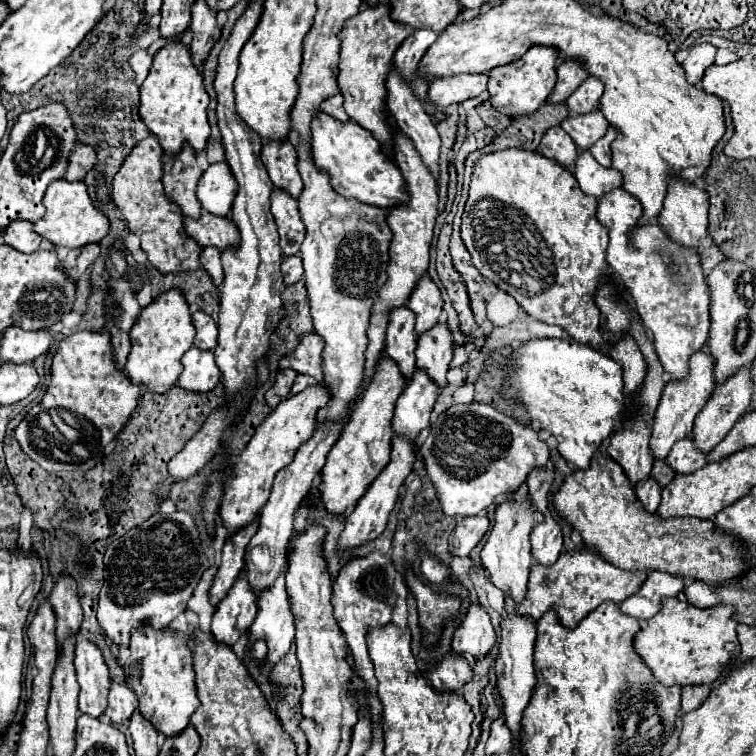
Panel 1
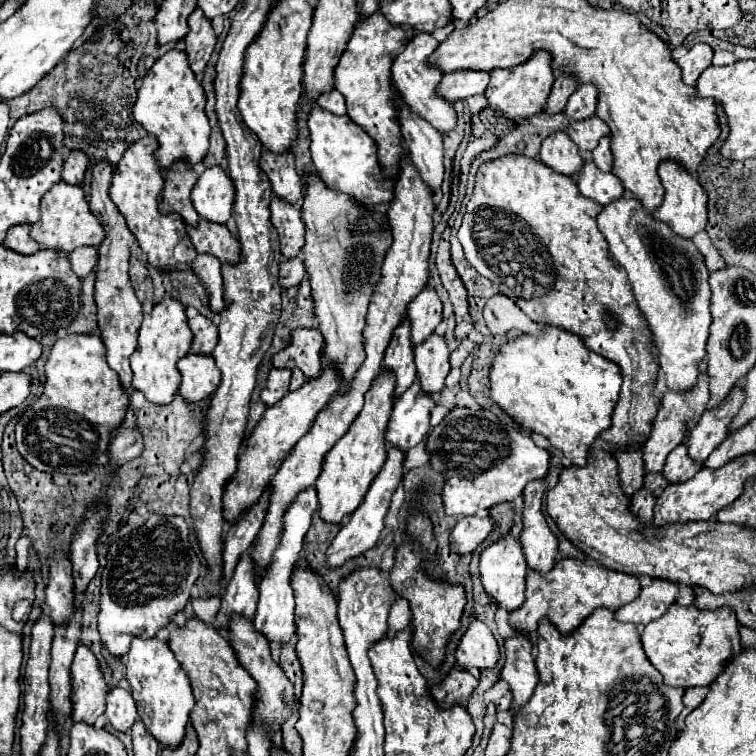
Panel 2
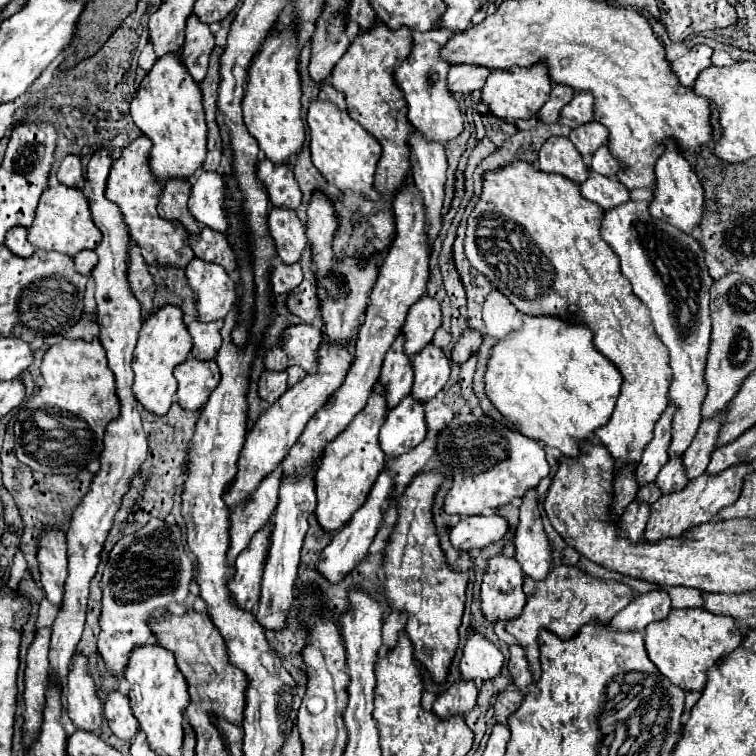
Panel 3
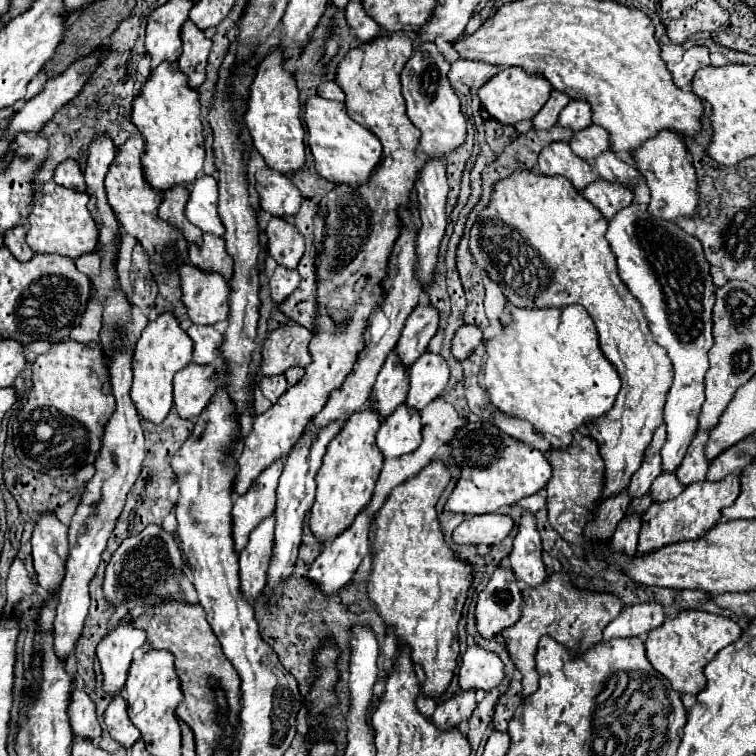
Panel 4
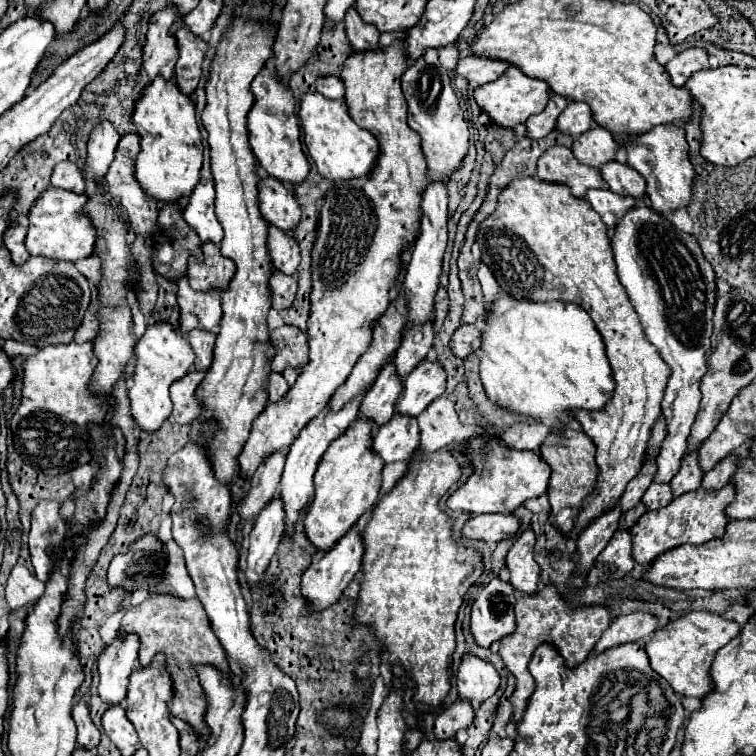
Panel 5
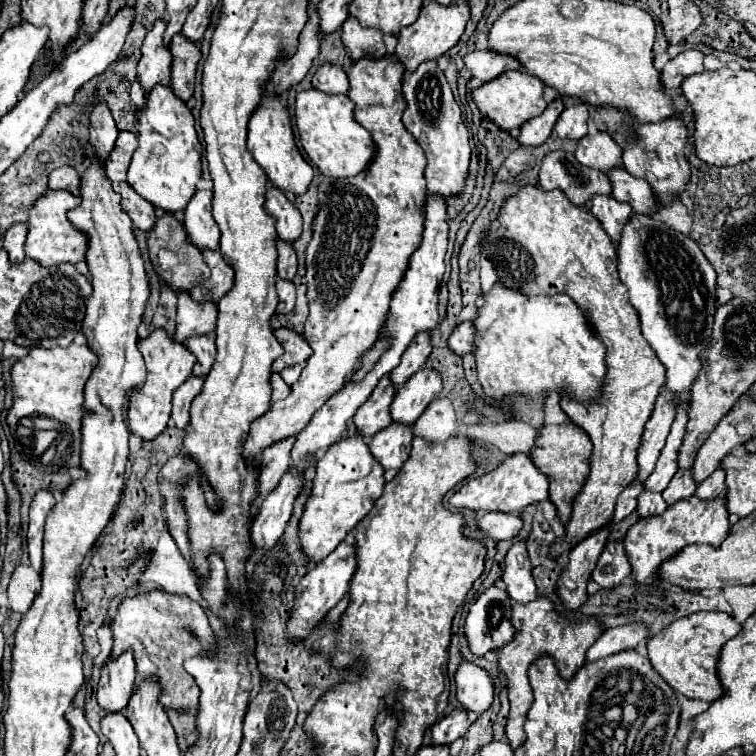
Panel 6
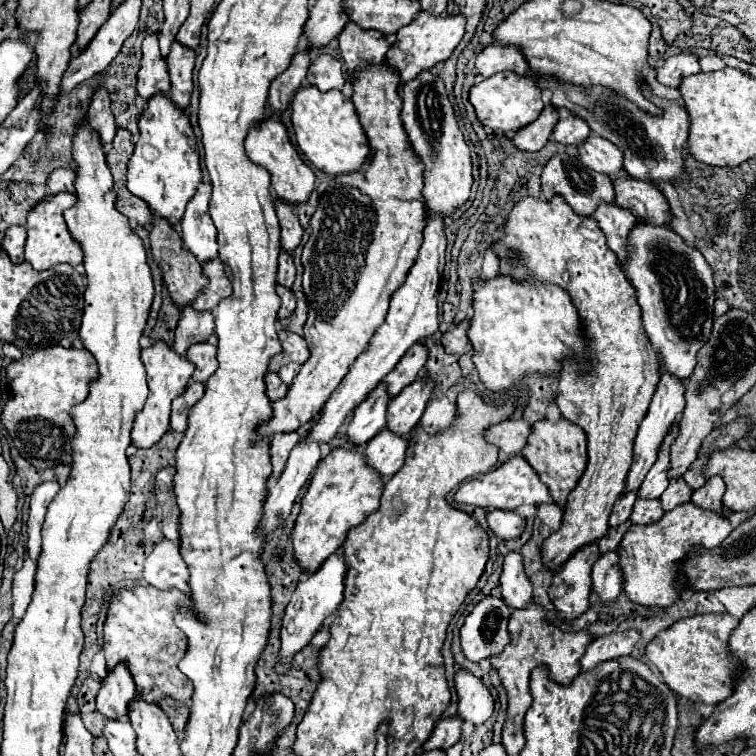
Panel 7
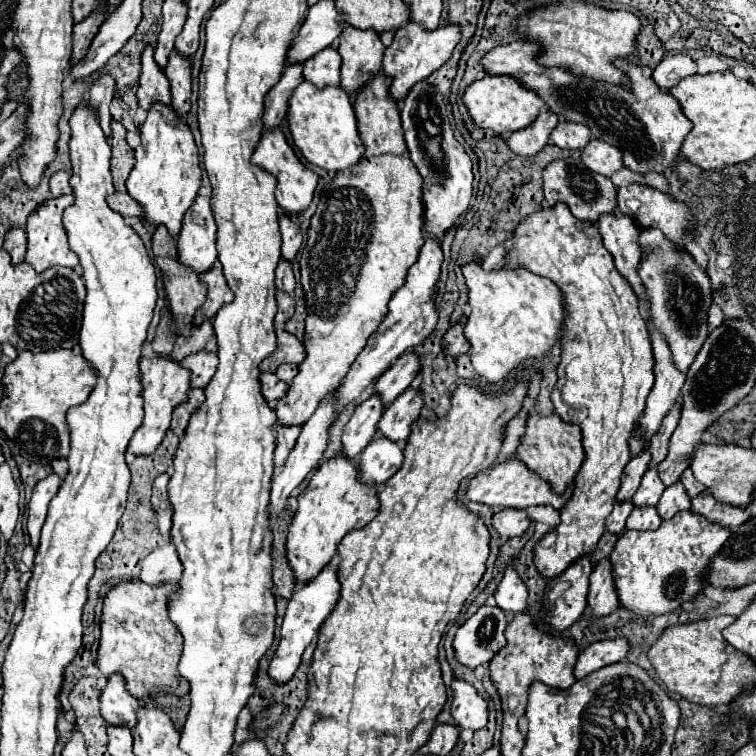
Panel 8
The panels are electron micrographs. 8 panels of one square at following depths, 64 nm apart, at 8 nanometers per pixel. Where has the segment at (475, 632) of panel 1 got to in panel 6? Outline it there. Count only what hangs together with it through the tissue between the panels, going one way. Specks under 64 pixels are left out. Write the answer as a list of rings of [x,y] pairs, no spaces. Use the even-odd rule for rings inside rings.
[[[462,662],[454,674],[456,698],[468,714],[482,716],[494,698],[492,678],[472,662]]]

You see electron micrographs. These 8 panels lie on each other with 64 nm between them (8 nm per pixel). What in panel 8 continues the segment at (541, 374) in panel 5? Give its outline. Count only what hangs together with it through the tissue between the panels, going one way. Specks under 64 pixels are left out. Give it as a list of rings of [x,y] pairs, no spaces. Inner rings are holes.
[[[480,260],[462,266],[462,274],[468,286],[468,304],[472,308],[464,324],[464,334],[472,346],[472,366],[482,378],[500,382],[526,358],[544,356],[556,340],[560,340],[564,308],[558,286],[550,280],[532,274],[522,266],[486,272],[482,270]]]

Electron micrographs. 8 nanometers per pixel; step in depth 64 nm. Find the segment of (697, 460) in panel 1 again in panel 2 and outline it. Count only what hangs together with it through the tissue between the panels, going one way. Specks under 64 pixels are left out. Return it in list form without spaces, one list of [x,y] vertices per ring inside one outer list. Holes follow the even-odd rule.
[[[678,444],[678,448],[674,448],[674,452],[670,452],[670,456],[666,458],[666,466],[662,470],[662,476],[666,478],[666,482],[678,484],[678,482],[690,480],[700,468],[702,468],[700,464],[694,464],[686,456],[686,444]]]

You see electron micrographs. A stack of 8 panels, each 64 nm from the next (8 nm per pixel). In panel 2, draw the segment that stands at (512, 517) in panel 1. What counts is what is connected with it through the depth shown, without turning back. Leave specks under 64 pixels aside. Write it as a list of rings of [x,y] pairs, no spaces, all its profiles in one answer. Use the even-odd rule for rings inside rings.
[[[506,534],[500,542],[490,544],[488,548],[484,548],[484,552],[480,556],[480,574],[482,574],[484,592],[490,598],[490,602],[494,602],[496,606],[500,606],[508,612],[520,608],[520,604],[524,602],[526,572],[528,572],[528,568],[526,568],[518,538],[512,538],[512,534]]]

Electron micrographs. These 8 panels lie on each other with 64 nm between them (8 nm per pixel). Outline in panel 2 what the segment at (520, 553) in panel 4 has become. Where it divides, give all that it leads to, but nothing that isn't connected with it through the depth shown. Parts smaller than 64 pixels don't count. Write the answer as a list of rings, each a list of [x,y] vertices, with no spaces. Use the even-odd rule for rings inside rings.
[[[534,480],[524,488],[524,508],[522,508],[522,532],[520,546],[528,568],[536,572],[550,572],[558,558],[558,540],[550,532],[544,512],[544,480]]]

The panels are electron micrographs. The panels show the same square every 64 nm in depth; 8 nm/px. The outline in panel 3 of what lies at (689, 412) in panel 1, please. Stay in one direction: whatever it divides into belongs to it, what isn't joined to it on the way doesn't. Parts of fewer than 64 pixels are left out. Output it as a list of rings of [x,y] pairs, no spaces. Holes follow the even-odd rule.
[[[672,404],[666,408],[664,416],[658,420],[658,424],[654,428],[654,438],[646,446],[646,450],[642,454],[642,460],[640,460],[640,464],[636,468],[636,482],[638,482],[640,488],[654,482],[660,468],[668,462],[666,448],[670,446],[670,414],[674,414]]]

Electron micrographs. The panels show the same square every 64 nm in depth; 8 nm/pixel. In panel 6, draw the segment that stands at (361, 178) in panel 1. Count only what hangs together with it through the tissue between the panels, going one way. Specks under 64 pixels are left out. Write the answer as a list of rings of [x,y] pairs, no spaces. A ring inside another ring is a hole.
[[[322,64],[312,74],[312,86],[314,88],[302,90],[296,96],[294,120],[300,134],[300,144],[322,174],[330,178],[356,176],[370,164],[374,156],[374,142],[370,132],[366,132],[354,120],[354,102],[346,96],[348,92],[346,72],[340,66]],[[316,88],[322,92],[318,92]]]

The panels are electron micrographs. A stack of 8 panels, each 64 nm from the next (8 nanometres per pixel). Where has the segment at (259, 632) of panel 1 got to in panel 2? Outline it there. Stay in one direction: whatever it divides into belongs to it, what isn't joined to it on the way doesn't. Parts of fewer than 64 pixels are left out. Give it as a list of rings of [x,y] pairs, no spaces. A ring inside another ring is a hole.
[[[308,486],[302,492],[298,492],[298,496],[292,500],[292,504],[286,508],[284,516],[282,516],[282,536],[280,536],[280,544],[272,554],[272,560],[266,568],[266,574],[260,578],[258,590],[260,590],[260,600],[258,600],[258,610],[254,616],[254,626],[272,642],[278,644],[286,644],[286,640],[290,640],[290,636],[296,632],[294,626],[294,592],[290,586],[290,578],[294,574],[294,568],[298,564],[298,556],[302,552],[304,546],[304,536],[310,528],[310,518],[314,514],[314,510],[318,508],[318,498],[316,498],[316,488]]]

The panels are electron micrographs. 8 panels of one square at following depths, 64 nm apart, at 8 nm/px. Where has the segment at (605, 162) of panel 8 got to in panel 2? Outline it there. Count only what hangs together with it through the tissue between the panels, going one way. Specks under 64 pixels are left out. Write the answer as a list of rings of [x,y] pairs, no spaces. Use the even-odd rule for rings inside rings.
[[[596,116],[588,118],[588,120],[578,120],[578,124],[570,124],[566,134],[570,136],[570,140],[580,148],[580,150],[594,150],[600,142],[600,138],[608,136],[610,130],[606,128],[606,124],[602,120],[598,120]]]

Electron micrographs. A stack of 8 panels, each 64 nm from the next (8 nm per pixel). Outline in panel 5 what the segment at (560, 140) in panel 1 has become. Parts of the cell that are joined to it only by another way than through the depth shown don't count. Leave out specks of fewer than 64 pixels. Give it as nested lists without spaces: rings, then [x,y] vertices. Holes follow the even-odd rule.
[[[566,146],[546,150],[538,160],[536,174],[544,182],[566,184],[576,198],[584,198],[584,194],[592,188],[606,188],[602,174],[596,168],[580,164]]]

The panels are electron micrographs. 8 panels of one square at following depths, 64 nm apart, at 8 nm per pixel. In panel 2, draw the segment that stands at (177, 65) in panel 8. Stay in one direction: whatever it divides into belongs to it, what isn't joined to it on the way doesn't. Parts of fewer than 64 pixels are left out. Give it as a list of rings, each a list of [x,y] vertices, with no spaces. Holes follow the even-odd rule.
[[[198,8],[190,14],[188,18],[188,34],[186,34],[186,54],[188,54],[188,64],[192,68],[192,72],[200,78],[204,74],[204,68],[210,60],[210,54],[214,50],[216,44],[216,34],[214,28],[210,24],[210,20],[206,20],[202,16],[202,12],[198,12]]]

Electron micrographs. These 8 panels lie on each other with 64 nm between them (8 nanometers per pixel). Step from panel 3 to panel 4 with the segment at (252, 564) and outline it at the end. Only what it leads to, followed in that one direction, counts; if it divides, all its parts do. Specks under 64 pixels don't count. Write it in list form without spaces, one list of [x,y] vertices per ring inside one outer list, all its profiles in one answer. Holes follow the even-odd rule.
[[[274,514],[264,518],[252,532],[248,546],[240,552],[240,588],[250,604],[262,592],[266,584],[266,572],[272,560],[274,548]]]

